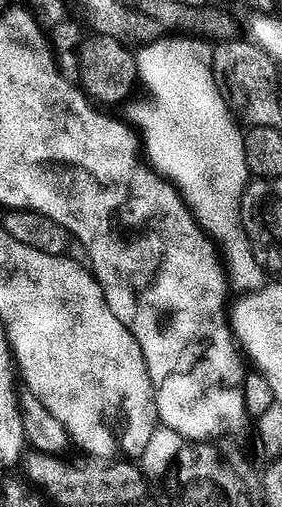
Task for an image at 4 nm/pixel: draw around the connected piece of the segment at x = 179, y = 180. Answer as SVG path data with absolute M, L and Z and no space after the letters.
M187 36L159 37L146 43L140 49L143 51L135 54L138 81L155 90L155 111L147 122L147 131L141 134L145 156L154 169L181 191L187 206L195 215L195 221L221 251L228 275L232 279L255 278L261 274L260 264L257 256L253 256L253 248L245 236L239 215L239 201L249 181L247 161L243 155L244 135L215 86L210 63L212 47L195 38L183 37Z

